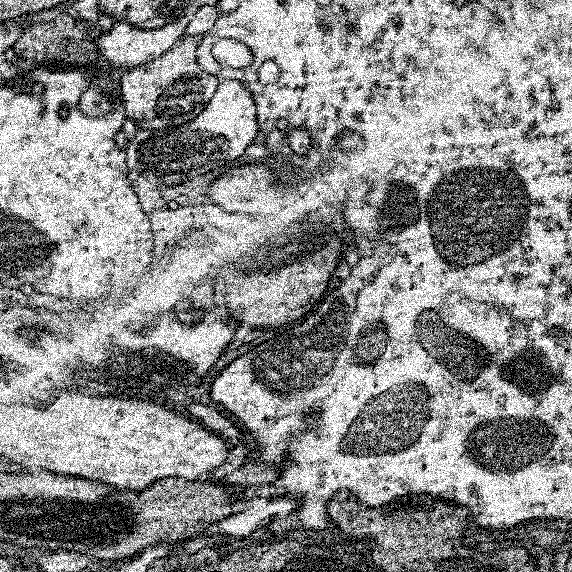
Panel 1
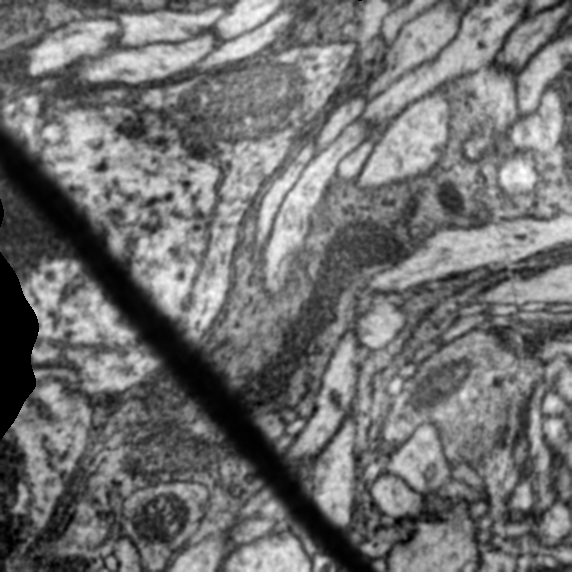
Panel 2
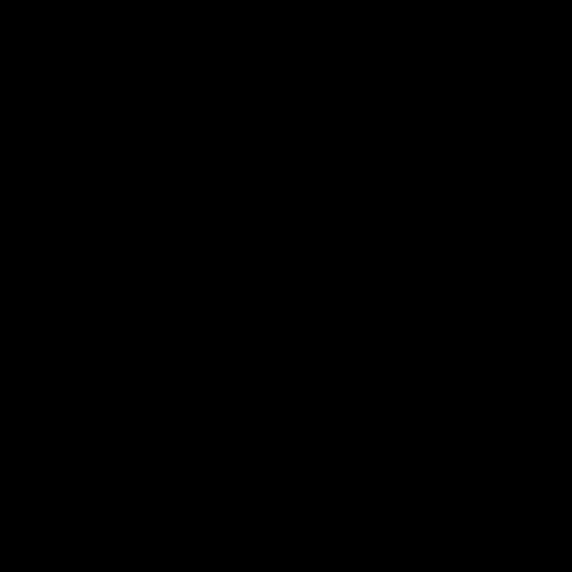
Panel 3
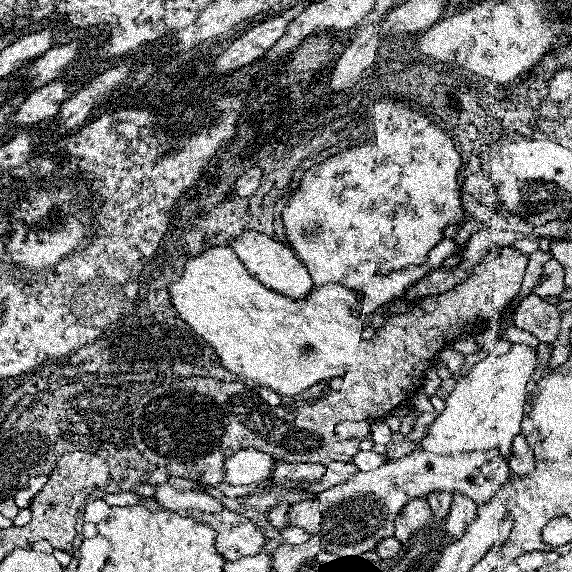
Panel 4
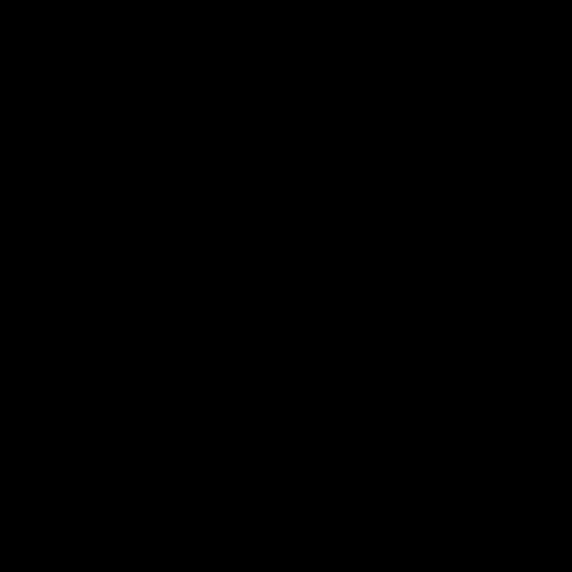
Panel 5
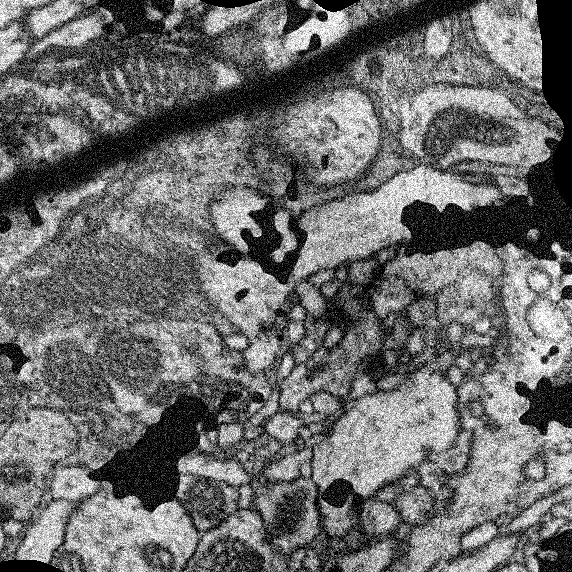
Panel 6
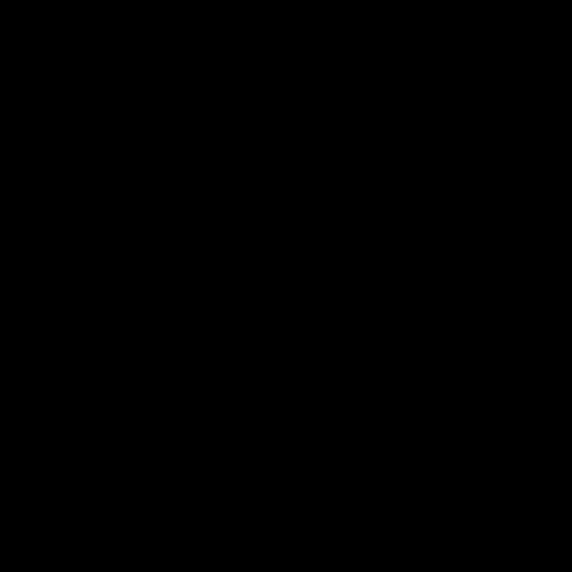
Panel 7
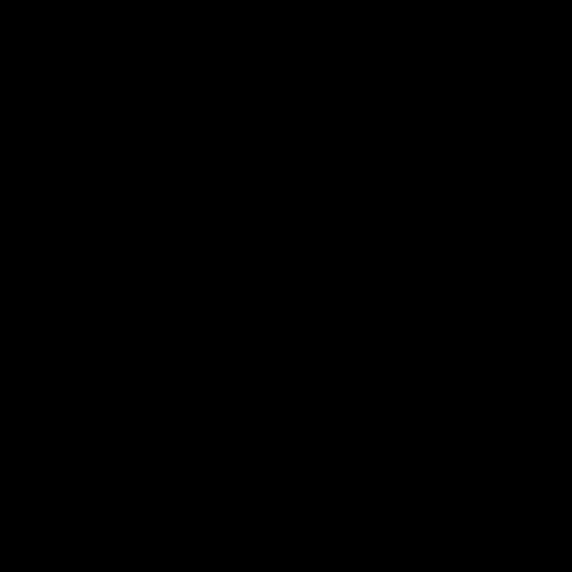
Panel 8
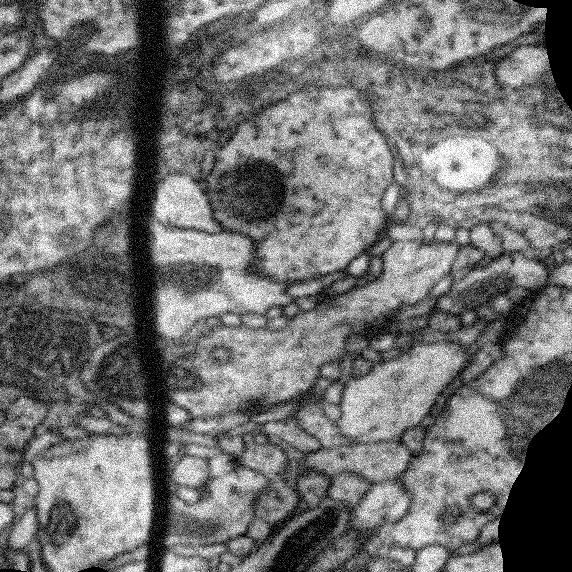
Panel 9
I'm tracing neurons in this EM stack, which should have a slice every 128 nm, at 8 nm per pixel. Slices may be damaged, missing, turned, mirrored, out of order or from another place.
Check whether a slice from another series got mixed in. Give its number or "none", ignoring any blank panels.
1

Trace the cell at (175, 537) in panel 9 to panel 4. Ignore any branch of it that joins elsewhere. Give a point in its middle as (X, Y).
(349, 519)

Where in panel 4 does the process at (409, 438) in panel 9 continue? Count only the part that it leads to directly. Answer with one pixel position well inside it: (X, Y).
(523, 461)

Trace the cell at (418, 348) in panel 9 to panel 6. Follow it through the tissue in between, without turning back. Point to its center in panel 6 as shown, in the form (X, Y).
(381, 442)

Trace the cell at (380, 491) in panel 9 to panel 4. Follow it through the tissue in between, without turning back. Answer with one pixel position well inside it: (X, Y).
(493, 524)

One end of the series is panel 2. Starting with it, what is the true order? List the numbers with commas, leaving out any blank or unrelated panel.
2, 6, 4, 9

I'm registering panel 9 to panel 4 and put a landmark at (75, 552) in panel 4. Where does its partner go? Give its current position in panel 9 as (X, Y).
(17, 500)

